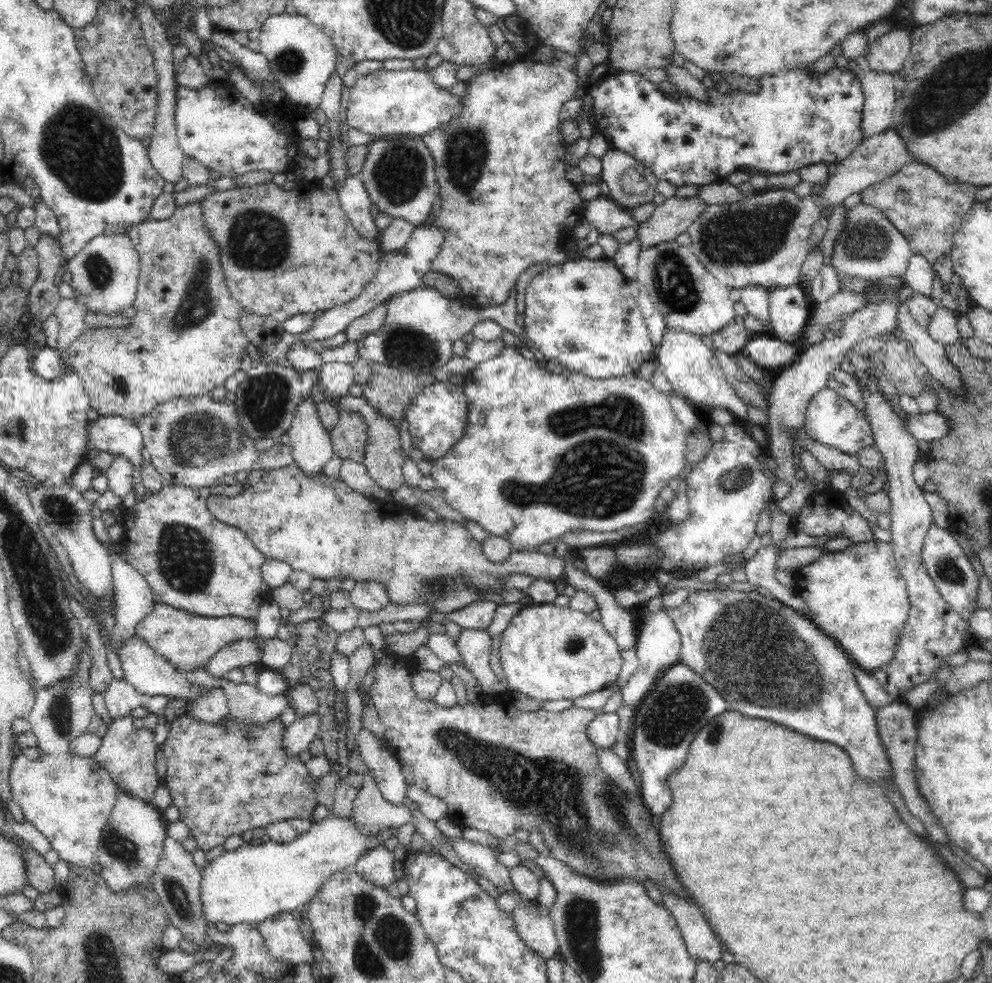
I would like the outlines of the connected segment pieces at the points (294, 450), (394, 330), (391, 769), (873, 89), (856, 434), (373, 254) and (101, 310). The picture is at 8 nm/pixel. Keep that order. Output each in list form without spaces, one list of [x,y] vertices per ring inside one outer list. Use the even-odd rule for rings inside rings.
[[[304,399],[296,409],[295,417],[287,430],[288,445],[293,463],[309,478],[322,476],[324,466],[335,453],[328,431],[318,419],[313,399]]]
[[[419,286],[411,291],[401,292],[394,295],[384,303],[386,316],[382,327],[371,332],[358,342],[358,360],[376,362],[382,366],[392,366],[398,370],[412,370],[416,375],[428,370],[442,371],[447,362],[455,356],[453,344],[471,332],[477,322],[494,320],[502,328],[509,330],[517,336],[520,342],[533,353],[539,362],[545,362],[546,358],[534,343],[528,338],[524,329],[515,322],[516,318],[516,291],[512,288],[504,304],[483,307],[468,307],[458,300],[442,296],[438,290],[430,286]],[[432,366],[432,368],[426,368]],[[418,368],[418,370],[416,370]]]
[[[360,730],[354,735],[354,741],[359,744],[359,753],[364,759],[369,773],[376,781],[382,797],[392,805],[406,806],[406,781],[400,769],[401,764],[389,748],[384,749],[376,743],[374,735]]]
[[[870,70],[859,74],[864,96],[860,114],[860,138],[862,140],[882,134],[892,128],[896,110],[894,75]]]
[[[830,387],[820,389],[810,400],[805,414],[805,426],[812,432],[816,441],[840,450],[843,454],[855,455],[860,449],[874,444],[869,420],[858,411],[844,395],[839,395]]]
[[[318,179],[313,181],[297,181],[296,185],[288,191],[283,190],[280,185],[276,185],[272,181],[251,187],[236,187],[227,191],[210,193],[206,198],[201,200],[201,205],[203,206],[207,229],[212,233],[212,239],[220,247],[220,260],[225,277],[227,278],[226,281],[231,292],[231,298],[234,302],[240,302],[244,311],[252,312],[262,317],[270,316],[279,323],[283,323],[291,316],[296,316],[300,313],[319,314],[325,310],[342,306],[354,300],[365,290],[365,286],[378,272],[382,255],[379,244],[377,242],[367,242],[358,235],[358,231],[352,226],[347,214],[341,207],[337,193]]]
[[[128,234],[98,236],[67,262],[71,274],[70,286],[74,291],[74,301],[84,307],[84,314],[124,315],[133,309],[137,297],[137,286],[141,264],[139,254]]]

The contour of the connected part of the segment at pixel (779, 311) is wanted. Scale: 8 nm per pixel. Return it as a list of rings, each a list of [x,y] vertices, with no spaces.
[[[798,284],[784,288],[772,286],[768,289],[768,294],[767,334],[779,341],[797,344],[811,311],[806,292]]]

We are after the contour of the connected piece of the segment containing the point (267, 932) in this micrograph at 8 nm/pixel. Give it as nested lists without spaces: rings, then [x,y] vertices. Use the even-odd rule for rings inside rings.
[[[292,913],[278,914],[258,926],[272,957],[292,966],[311,966],[317,962],[314,947],[303,938],[300,932],[302,924]]]

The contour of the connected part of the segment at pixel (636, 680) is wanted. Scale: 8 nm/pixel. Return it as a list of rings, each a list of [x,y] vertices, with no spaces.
[[[664,608],[656,614],[646,616],[639,624],[637,643],[635,644],[639,658],[638,670],[630,677],[621,690],[622,704],[629,706],[633,712],[639,709],[643,698],[651,694],[663,672],[680,662],[681,640],[674,623],[668,619]]]

